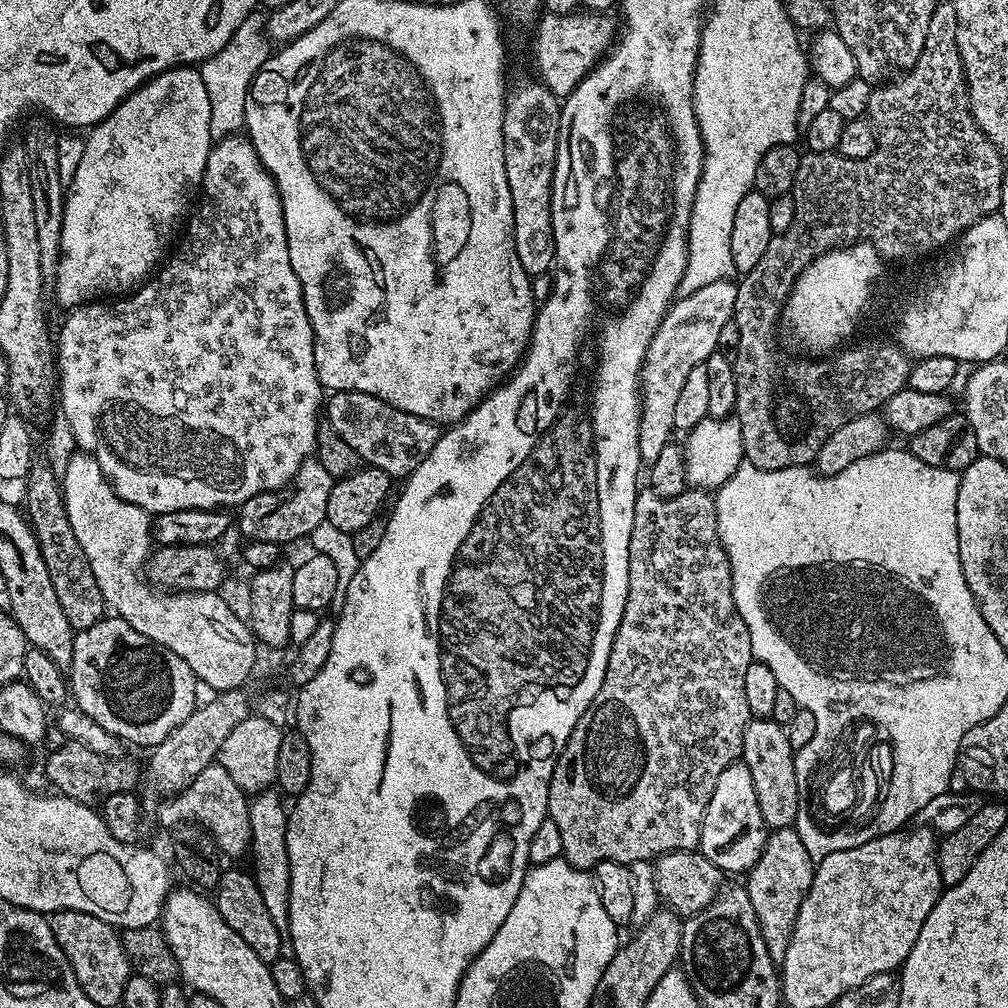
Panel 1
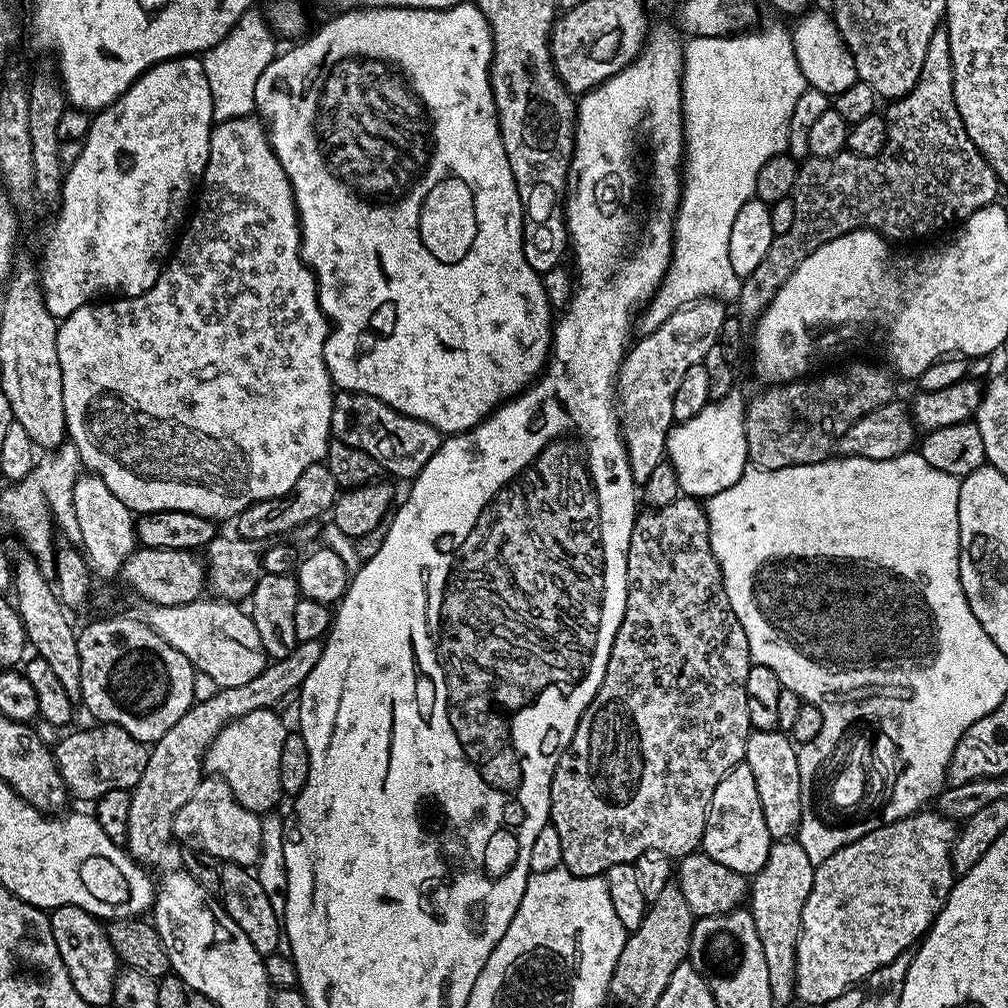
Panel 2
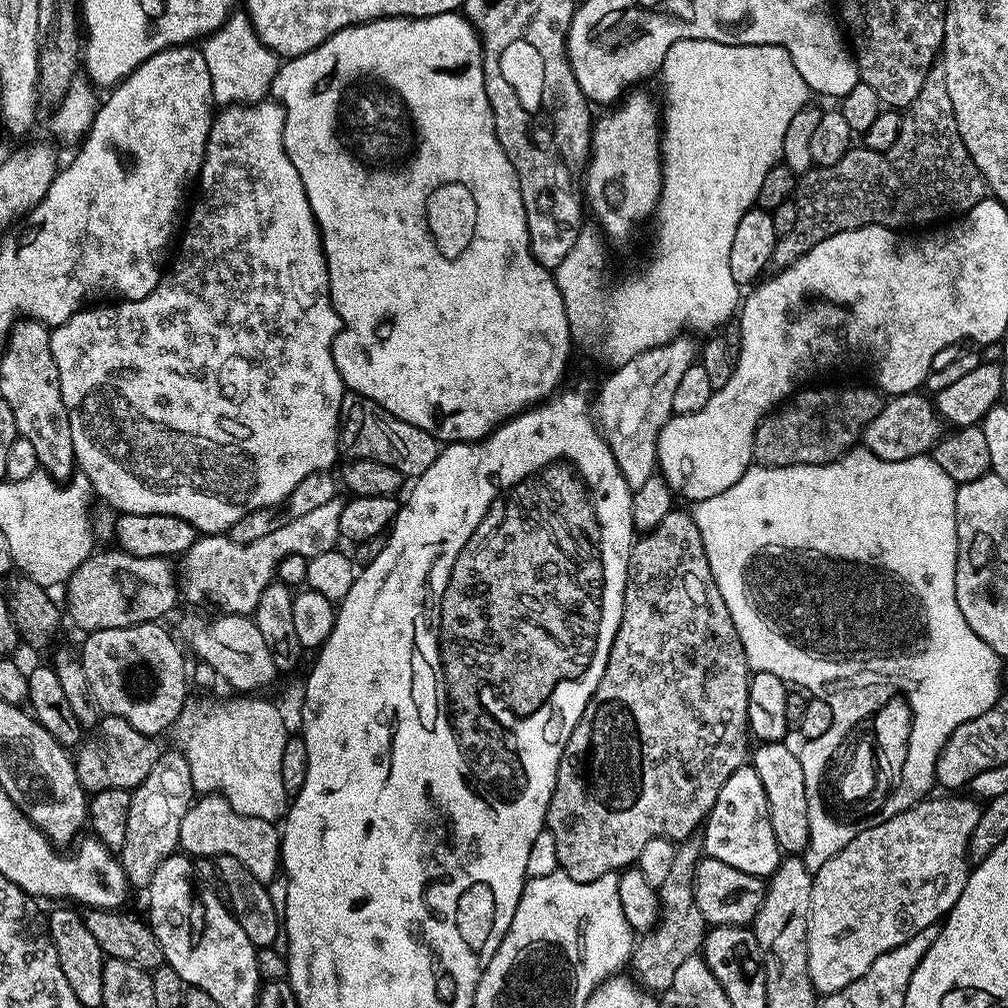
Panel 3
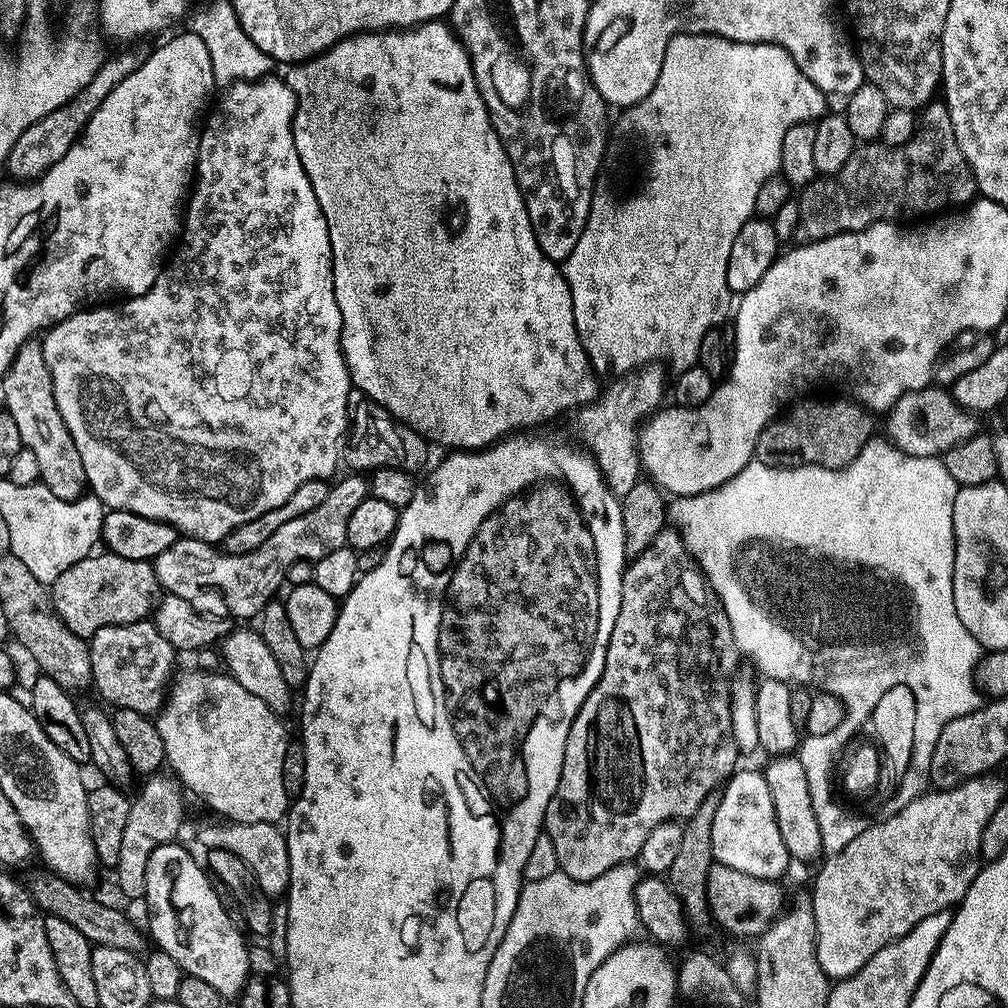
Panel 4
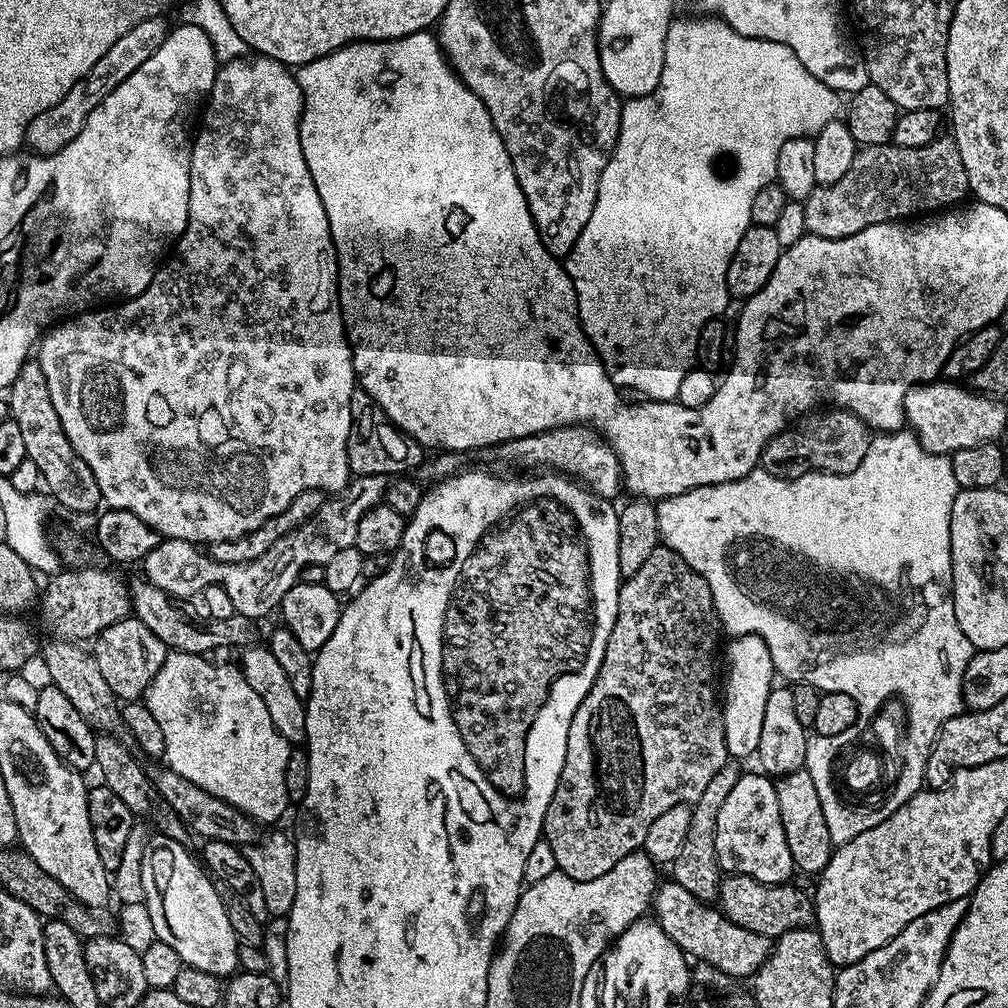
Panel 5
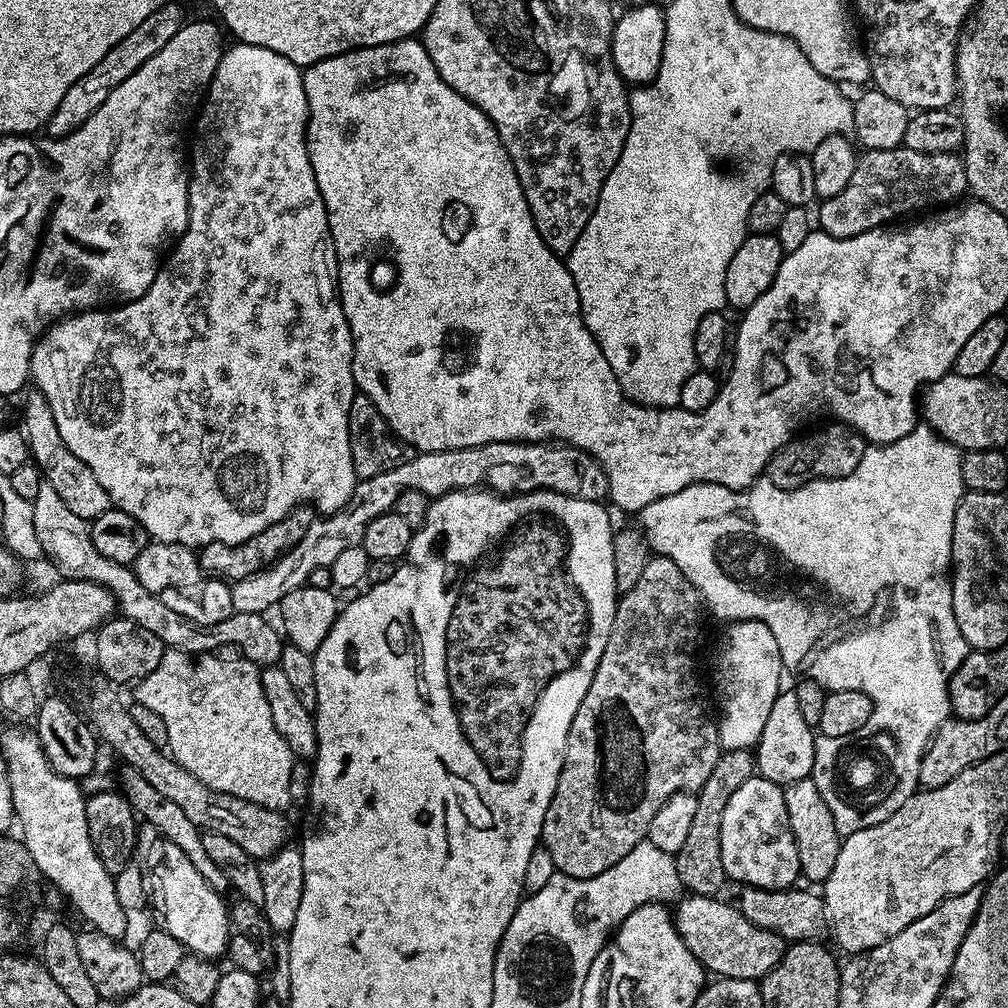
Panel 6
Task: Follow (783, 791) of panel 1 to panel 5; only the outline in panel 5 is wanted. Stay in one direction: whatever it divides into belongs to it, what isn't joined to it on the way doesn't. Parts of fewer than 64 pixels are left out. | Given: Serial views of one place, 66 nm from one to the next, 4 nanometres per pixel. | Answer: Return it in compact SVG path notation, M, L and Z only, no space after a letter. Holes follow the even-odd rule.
M803 767L790 774L779 777L775 781L778 794L778 810L782 814L782 830L786 830L786 846L790 846L790 858L797 869L818 874L830 862L834 845L830 838L830 830L826 827L826 817L822 815L822 802L818 802L818 790L814 786L814 778L810 778L808 769Z

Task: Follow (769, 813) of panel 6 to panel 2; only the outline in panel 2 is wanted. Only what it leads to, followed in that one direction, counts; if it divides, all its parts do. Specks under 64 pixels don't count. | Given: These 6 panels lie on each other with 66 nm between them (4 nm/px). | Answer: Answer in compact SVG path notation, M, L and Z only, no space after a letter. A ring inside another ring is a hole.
M738 763L730 774L722 778L722 782L718 782L718 790L714 790L714 798L708 807L702 850L714 858L714 862L730 866L730 870L751 878L766 866L773 843L770 830L766 830L766 817L762 814L762 801L758 798L754 774L748 764Z

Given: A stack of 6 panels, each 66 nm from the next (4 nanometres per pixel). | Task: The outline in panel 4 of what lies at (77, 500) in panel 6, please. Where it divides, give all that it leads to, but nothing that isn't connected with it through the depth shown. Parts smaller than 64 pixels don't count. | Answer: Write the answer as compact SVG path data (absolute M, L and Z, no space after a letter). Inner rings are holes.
M33 338L22 345L12 360L10 370L2 378L2 384L3 407L10 418L14 418L24 447L30 449L38 461L39 483L44 484L57 498L78 500L89 491L86 466L82 466L82 454L78 454L78 446L74 446L74 438L70 438L70 430L62 414L58 414L50 366L46 366L44 345L39 339Z

